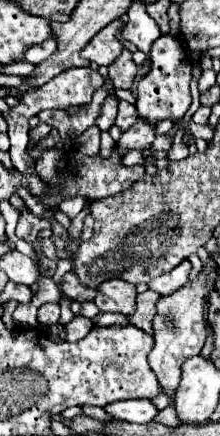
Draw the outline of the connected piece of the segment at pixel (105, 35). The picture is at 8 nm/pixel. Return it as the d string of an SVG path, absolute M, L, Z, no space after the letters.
M115 20L107 24L107 28L103 28L99 34L95 34L95 38L91 38L91 42L81 50L81 58L87 58L99 66L109 66L123 52L123 44L115 38L119 26L121 20Z

